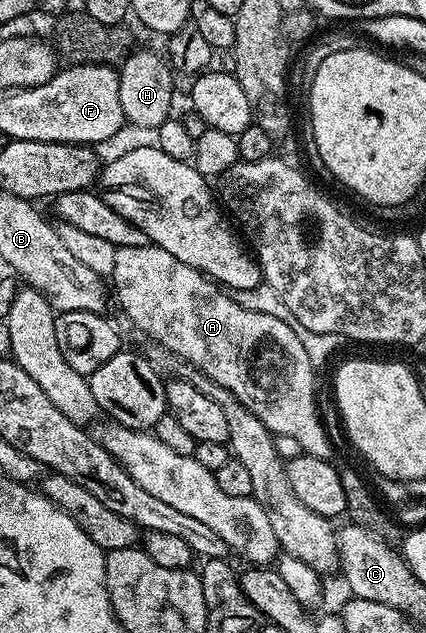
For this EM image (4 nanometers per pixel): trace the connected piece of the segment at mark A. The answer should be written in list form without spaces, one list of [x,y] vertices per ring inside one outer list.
[[[146,244],[142,247],[126,247],[125,249],[117,249],[116,258],[114,259],[114,271],[110,278],[111,284],[116,284],[116,289],[120,292],[120,301],[124,305],[133,305],[140,314],[136,317],[136,325],[140,329],[152,329],[151,340],[156,343],[162,343],[169,353],[177,355],[188,355],[184,353],[204,353],[204,365],[202,364],[202,372],[209,379],[219,385],[228,386],[231,393],[235,393],[237,398],[243,400],[246,406],[254,415],[258,415],[258,419],[262,419],[262,423],[268,427],[273,435],[277,438],[289,437],[292,441],[300,444],[299,448],[305,453],[313,453],[315,457],[331,458],[332,445],[328,442],[328,433],[324,430],[324,425],[320,422],[320,413],[316,410],[316,377],[317,370],[312,368],[310,363],[310,355],[306,355],[306,350],[302,348],[302,342],[298,340],[298,335],[294,335],[294,331],[290,331],[290,327],[286,327],[286,323],[282,323],[282,319],[274,319],[274,315],[262,315],[258,311],[250,311],[246,307],[242,307],[236,302],[235,296],[229,295],[222,291],[221,286],[215,281],[204,276],[194,267],[186,267],[186,263],[178,263],[178,259],[174,259],[174,255],[170,255],[170,251],[162,251],[154,244]]]

